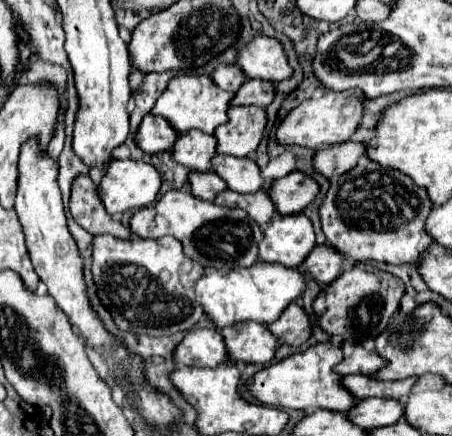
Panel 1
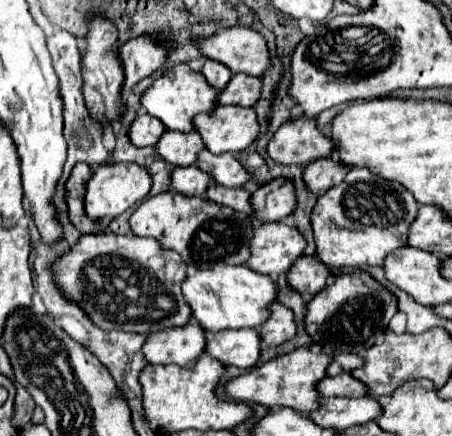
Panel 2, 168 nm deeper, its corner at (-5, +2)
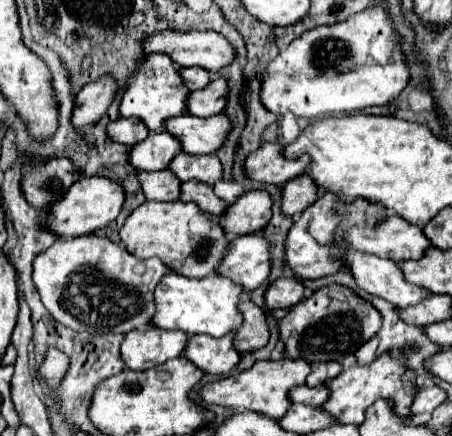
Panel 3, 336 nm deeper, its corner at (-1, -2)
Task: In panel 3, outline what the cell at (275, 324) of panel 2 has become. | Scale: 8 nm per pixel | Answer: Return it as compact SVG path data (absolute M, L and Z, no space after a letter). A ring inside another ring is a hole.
M247 296L241 298L239 310L243 314L243 324L235 330L233 346L237 352L253 352L267 344L269 328L265 324L265 310L255 306Z

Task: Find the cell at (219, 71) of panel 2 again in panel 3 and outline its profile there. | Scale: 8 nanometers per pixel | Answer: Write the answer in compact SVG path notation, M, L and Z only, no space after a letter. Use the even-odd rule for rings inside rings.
M183 68L181 72L181 80L185 82L185 86L189 90L199 90L199 88L205 88L211 80L209 72L207 70L201 70L201 68Z

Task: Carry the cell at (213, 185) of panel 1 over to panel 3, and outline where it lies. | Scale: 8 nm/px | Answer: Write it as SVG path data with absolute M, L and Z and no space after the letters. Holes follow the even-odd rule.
M169 170L137 172L137 178L147 200L155 200L155 202L179 200L181 182Z

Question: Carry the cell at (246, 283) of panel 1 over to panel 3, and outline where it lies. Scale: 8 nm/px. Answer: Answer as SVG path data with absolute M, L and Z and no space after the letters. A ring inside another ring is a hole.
M165 274L155 288L155 314L151 324L161 330L181 330L185 334L209 334L225 336L237 330L243 322L243 316L237 310L241 286L235 286L229 278L211 274L205 278L185 278L181 274Z

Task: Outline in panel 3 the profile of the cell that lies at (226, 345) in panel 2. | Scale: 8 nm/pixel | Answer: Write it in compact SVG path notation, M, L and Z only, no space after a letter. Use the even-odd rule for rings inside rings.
M207 334L189 336L183 356L189 358L199 370L209 374L227 374L241 358L241 354L233 348L233 334L221 338Z

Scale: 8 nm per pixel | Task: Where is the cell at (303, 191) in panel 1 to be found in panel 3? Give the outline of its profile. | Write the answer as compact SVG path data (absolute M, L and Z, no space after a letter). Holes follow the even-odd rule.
M253 190L239 196L223 214L221 228L225 234L253 234L271 220L271 196L263 190Z

